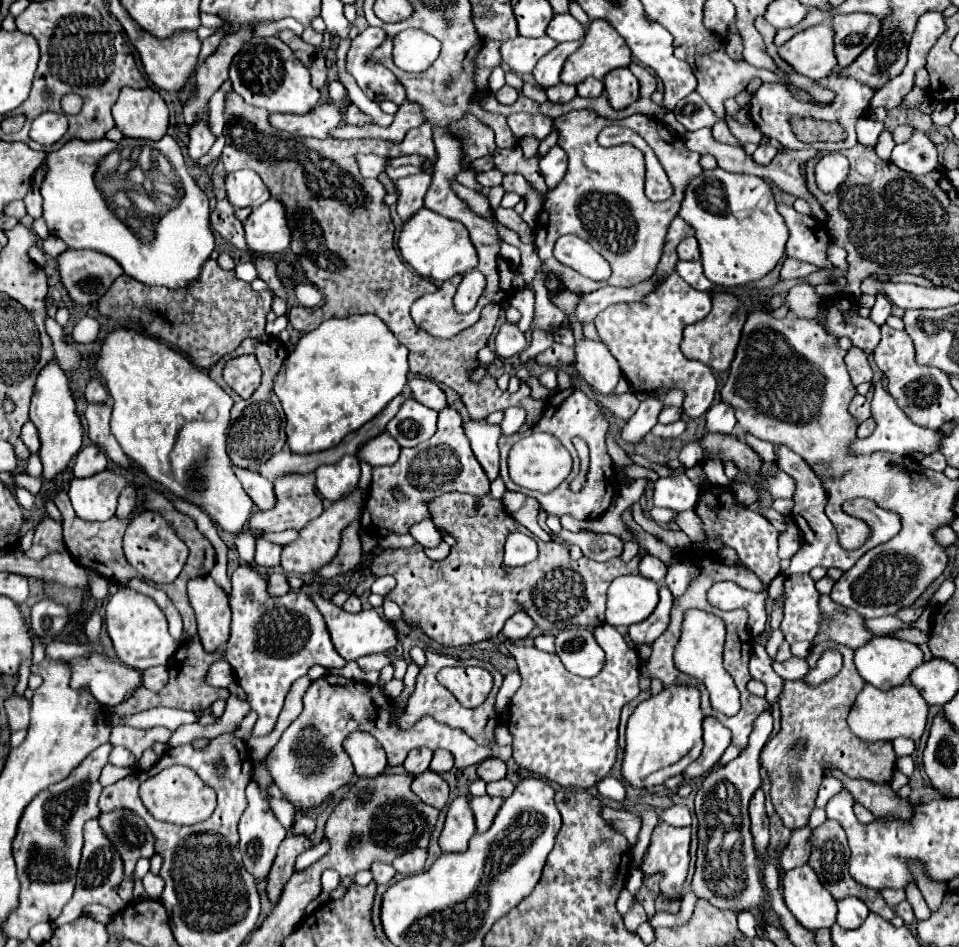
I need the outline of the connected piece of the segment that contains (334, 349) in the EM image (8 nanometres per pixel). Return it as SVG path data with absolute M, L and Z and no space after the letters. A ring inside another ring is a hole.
M372 314L326 320L316 330L304 334L274 378L274 392L280 398L286 414L288 448L296 454L328 450L339 444L346 435L358 430L362 424L372 420L404 390L408 374L406 356L408 350L394 338L388 326Z

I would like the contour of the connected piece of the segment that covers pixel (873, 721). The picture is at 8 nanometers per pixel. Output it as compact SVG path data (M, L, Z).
M904 682L886 692L866 684L862 692L856 696L856 702L852 704L852 710L848 714L848 724L858 738L868 742L894 740L898 736L918 740L924 732L926 716L928 716L928 704L924 702L924 698L920 696L920 692L914 688L912 682Z

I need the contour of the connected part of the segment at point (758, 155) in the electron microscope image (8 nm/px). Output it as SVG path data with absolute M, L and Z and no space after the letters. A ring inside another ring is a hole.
M762 142L762 144L756 148L756 152L752 154L752 158L754 158L754 162L768 164L768 162L772 162L774 154L776 154L776 148L774 148L774 146L770 146L768 142Z

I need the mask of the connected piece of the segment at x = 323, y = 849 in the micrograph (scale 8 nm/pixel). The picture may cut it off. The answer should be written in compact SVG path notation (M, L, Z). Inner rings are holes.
M320 842L320 844L316 844L314 848L304 850L304 852L296 858L296 872L308 868L312 862L316 862L316 860L318 860L322 854L326 854L326 852L328 852L328 844L326 844L326 842Z

